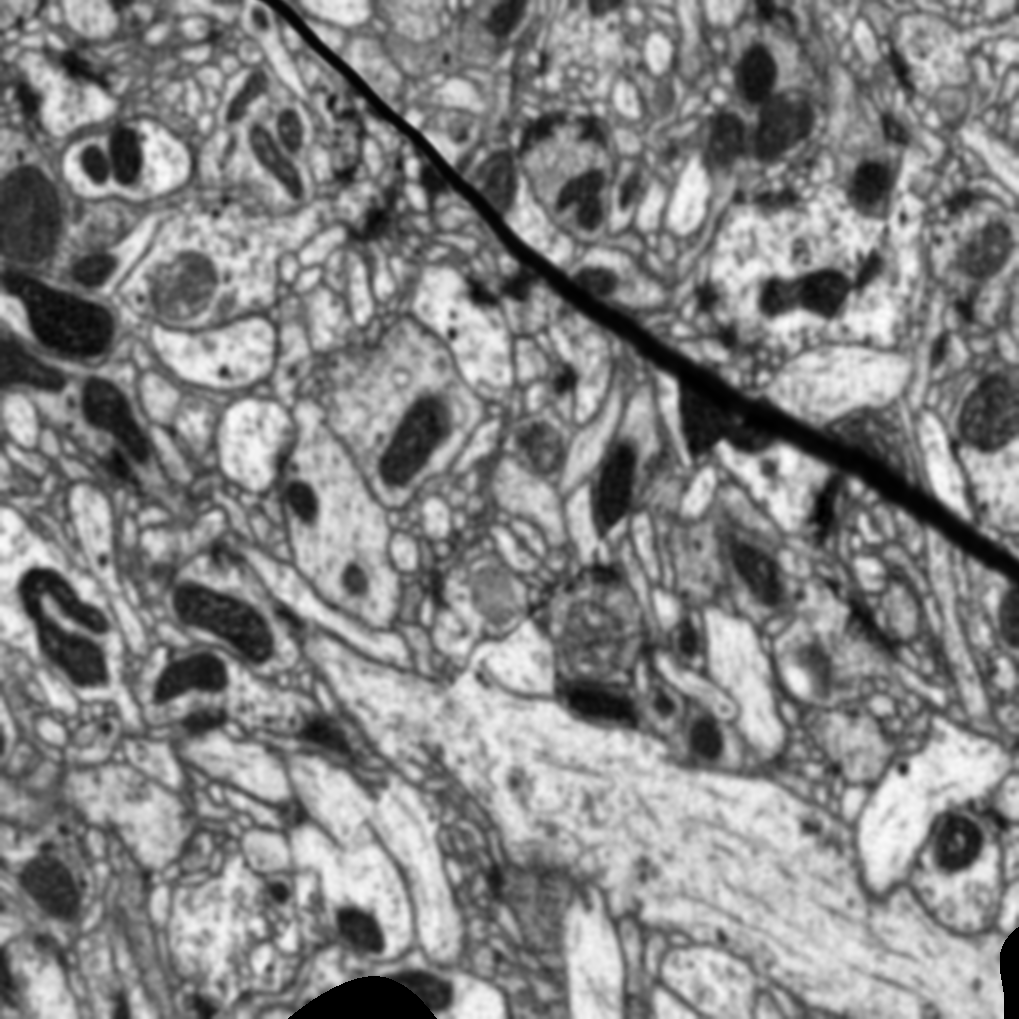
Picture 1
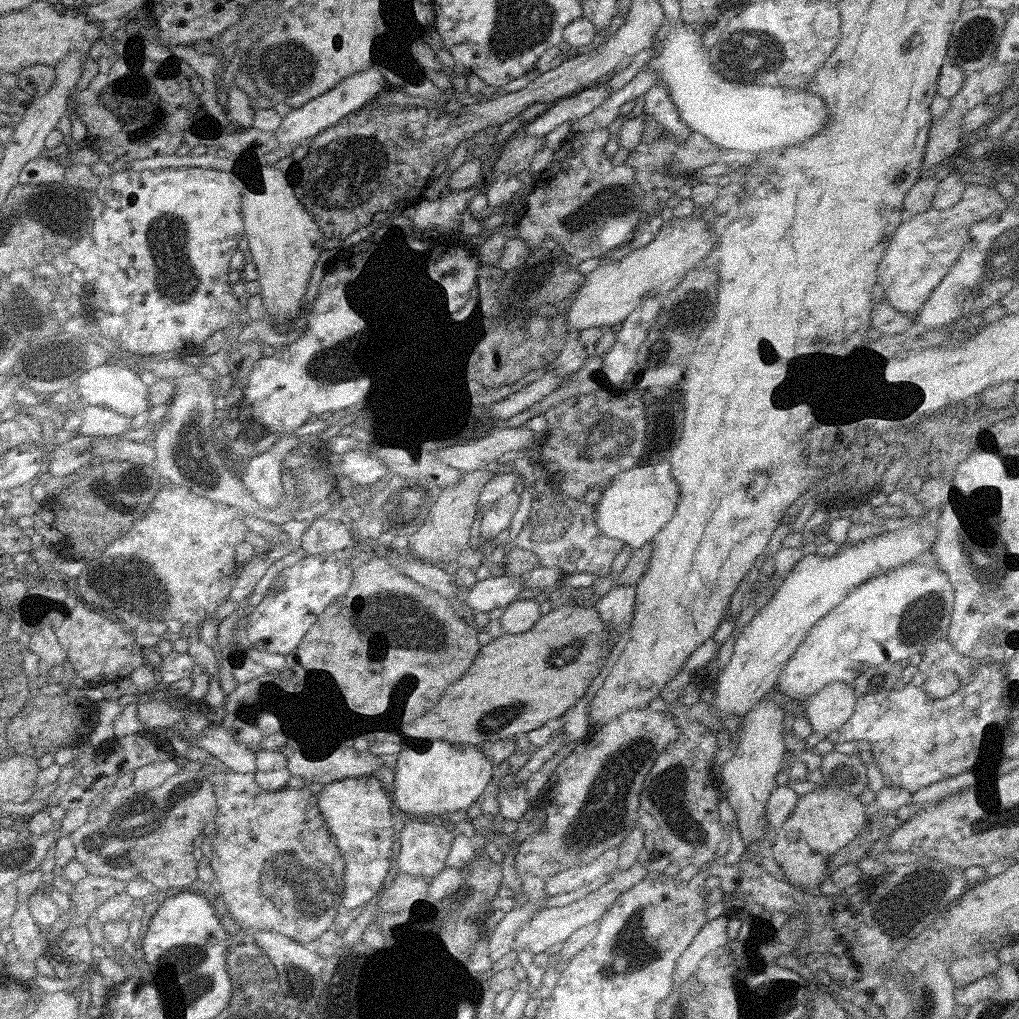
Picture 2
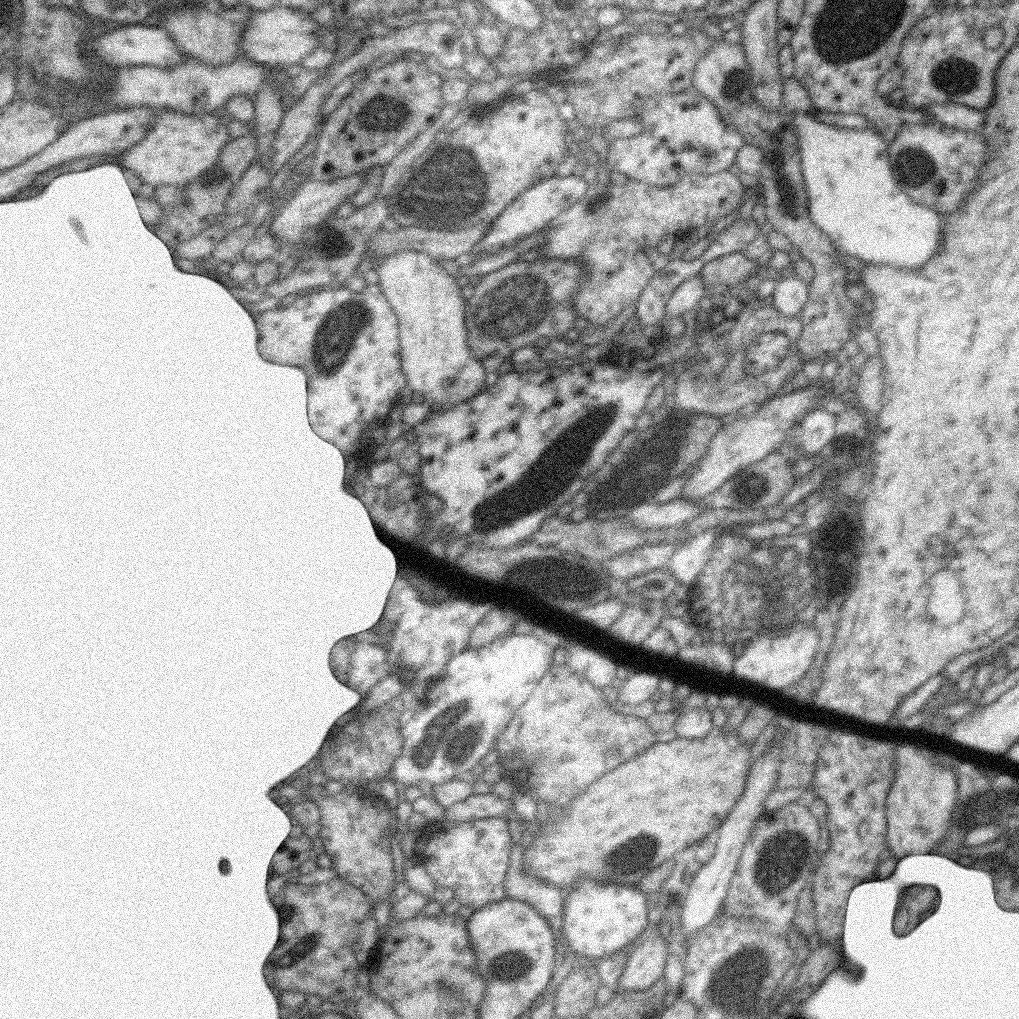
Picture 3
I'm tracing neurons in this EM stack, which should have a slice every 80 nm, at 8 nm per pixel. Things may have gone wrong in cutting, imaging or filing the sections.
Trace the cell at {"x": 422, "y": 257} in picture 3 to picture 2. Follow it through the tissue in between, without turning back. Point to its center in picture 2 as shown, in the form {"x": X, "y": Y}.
{"x": 286, "y": 243}

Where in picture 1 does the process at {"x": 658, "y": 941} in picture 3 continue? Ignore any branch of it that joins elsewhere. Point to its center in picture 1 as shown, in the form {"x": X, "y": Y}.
{"x": 175, "y": 463}

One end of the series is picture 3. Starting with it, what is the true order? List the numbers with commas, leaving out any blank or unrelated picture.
3, 1, 2

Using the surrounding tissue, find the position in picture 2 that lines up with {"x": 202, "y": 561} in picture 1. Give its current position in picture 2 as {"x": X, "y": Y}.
{"x": 561, "y": 814}

